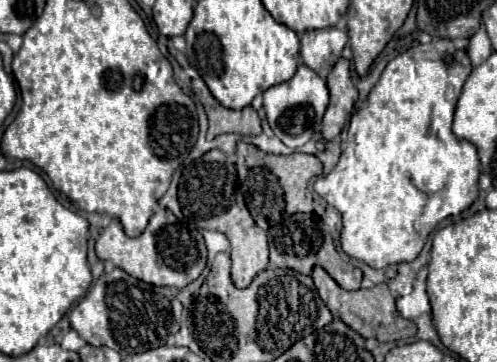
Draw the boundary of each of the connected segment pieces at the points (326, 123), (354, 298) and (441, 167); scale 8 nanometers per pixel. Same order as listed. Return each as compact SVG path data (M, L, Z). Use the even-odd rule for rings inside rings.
M346 58L336 62L326 84L330 90L330 104L322 120L322 136L324 140L332 140L342 132L344 124L352 116L354 102L358 100L358 90L350 80L350 62Z
M316 266L312 272L312 280L316 284L316 290L322 298L322 302L328 306L328 310L332 312L334 318L340 318L346 326L354 328L358 334L362 334L362 338L378 338L380 342L396 342L396 340L406 340L416 336L416 324L412 320L406 320L400 316L400 312L396 310L394 298L388 290L386 284L378 284L374 288L360 288L354 292L342 290L324 268Z
M434 38L430 44L418 44L390 60L370 90L368 104L354 112L348 128L348 148L332 172L314 182L314 190L342 214L340 242L348 256L372 268L412 262L428 234L442 220L464 212L478 198L480 160L476 148L452 132L456 100L470 70L466 50L456 50L450 40Z

